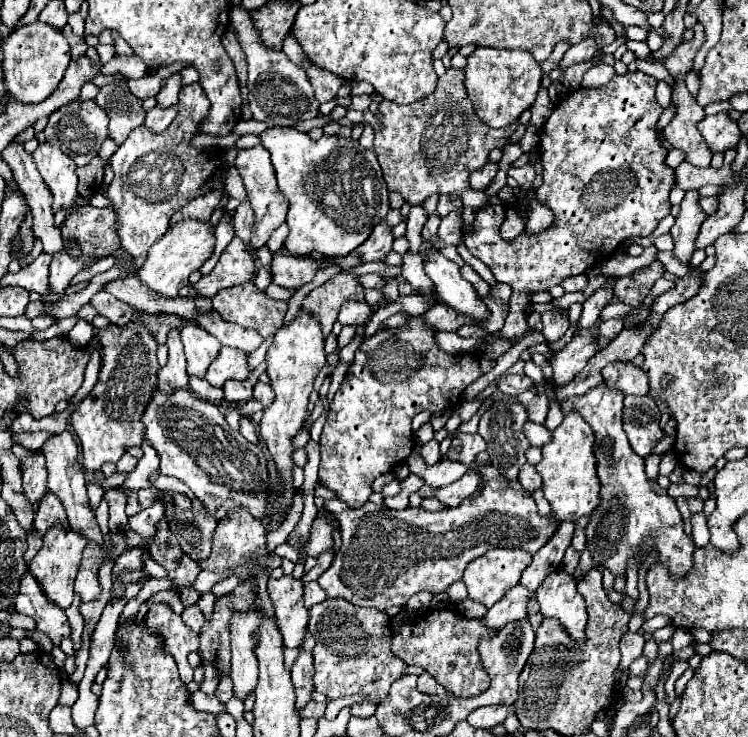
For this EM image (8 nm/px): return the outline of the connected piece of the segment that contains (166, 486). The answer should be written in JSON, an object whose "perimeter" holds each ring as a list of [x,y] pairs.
{"perimeter":[[[160,474],[158,478],[152,483],[152,485],[162,490],[172,492],[174,494],[186,493],[188,488],[180,480],[173,477],[165,476],[163,474]]]}

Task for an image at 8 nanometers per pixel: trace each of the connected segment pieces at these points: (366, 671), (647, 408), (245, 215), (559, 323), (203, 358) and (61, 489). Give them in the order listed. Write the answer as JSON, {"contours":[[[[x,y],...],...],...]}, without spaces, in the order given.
{"contours":[[[[328,598],[322,604],[310,608],[308,632],[316,640],[314,648],[314,688],[328,698],[344,698],[362,694],[368,702],[380,704],[394,680],[398,680],[406,664],[398,660],[390,650],[389,617],[386,625],[381,625],[382,610],[360,608],[342,598]]],[[[626,396],[624,398],[624,432],[632,450],[646,458],[664,438],[660,428],[662,412],[650,396]]],[[[242,202],[236,212],[234,212],[234,230],[238,232],[238,236],[248,244],[250,240],[250,232],[252,232],[252,222],[254,222],[254,212],[250,208],[248,202]]],[[[531,303],[532,310],[538,310],[542,314],[542,336],[546,338],[548,344],[560,340],[564,336],[564,332],[570,328],[568,318],[560,316],[560,310],[554,308],[552,304],[534,304]]],[[[186,324],[182,328],[182,344],[188,360],[188,376],[204,378],[206,368],[220,350],[218,340],[214,340],[214,336],[210,336],[204,328],[198,328],[196,324]]],[[[64,430],[60,434],[52,434],[44,442],[42,452],[44,452],[46,462],[48,462],[48,488],[62,500],[70,526],[74,530],[82,532],[88,540],[102,542],[102,532],[98,528],[98,520],[94,516],[94,510],[88,504],[87,482],[84,472],[78,466],[78,446],[76,446],[72,434],[68,430]]]]}

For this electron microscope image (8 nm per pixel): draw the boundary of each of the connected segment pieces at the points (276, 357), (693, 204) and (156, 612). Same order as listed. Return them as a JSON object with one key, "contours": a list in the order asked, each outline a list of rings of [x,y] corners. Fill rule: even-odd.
{"contours":[[[[298,312],[296,318],[282,326],[276,334],[274,334],[274,342],[268,348],[266,354],[266,364],[268,364],[268,376],[276,394],[276,400],[272,402],[270,408],[264,410],[264,416],[260,420],[260,436],[266,442],[270,456],[274,458],[276,466],[278,466],[278,474],[282,478],[280,486],[284,488],[284,500],[280,500],[280,510],[274,510],[274,520],[270,524],[270,530],[276,530],[278,524],[284,520],[284,512],[286,508],[291,506],[296,488],[293,486],[292,477],[292,452],[294,446],[290,442],[290,438],[302,428],[302,422],[306,418],[306,406],[308,406],[308,396],[312,392],[314,380],[318,376],[318,372],[324,368],[326,364],[326,354],[324,354],[324,336],[322,336],[322,328],[318,328],[318,320],[314,320],[314,316],[310,316],[308,312]]],[[[686,192],[680,204],[682,210],[676,218],[676,224],[670,230],[674,236],[674,258],[678,258],[682,264],[690,264],[694,240],[698,236],[698,228],[704,222],[704,212],[698,206],[698,198],[698,192]]],[[[164,602],[152,604],[146,614],[146,626],[154,630],[162,638],[162,648],[166,654],[174,656],[180,678],[184,684],[192,682],[194,670],[188,664],[188,654],[192,650],[198,650],[198,634],[192,632],[178,614],[172,612],[172,608]]]]}

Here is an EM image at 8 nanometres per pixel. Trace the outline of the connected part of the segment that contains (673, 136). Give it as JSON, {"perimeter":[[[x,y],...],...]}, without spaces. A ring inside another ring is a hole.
{"perimeter":[[[678,80],[672,90],[672,104],[676,104],[676,116],[664,128],[666,140],[674,148],[684,150],[686,162],[698,168],[708,168],[712,160],[712,152],[708,150],[702,134],[696,128],[696,124],[704,118],[702,106],[690,96],[684,82],[678,82]]]}

